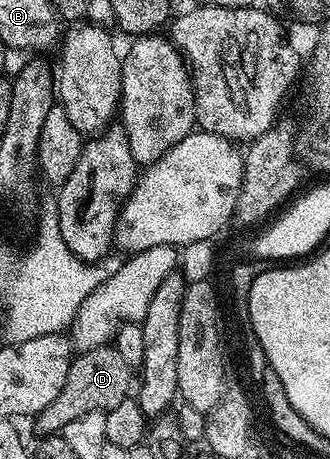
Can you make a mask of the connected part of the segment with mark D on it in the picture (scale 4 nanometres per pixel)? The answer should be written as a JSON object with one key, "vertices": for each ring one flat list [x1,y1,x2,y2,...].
{"vertices":[[112,344,78,352,69,365,67,383,63,383,63,391,59,391,59,395,55,395,55,399,51,399,51,403,47,403,47,407,35,418,38,434,60,434,61,429,67,427,67,423,72,423,83,415,107,414,111,407,119,407,119,403,130,400,129,376,129,365]]}

